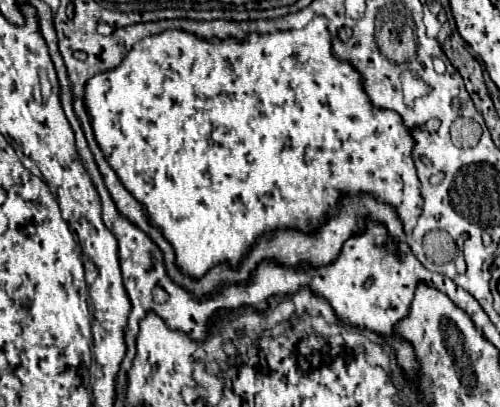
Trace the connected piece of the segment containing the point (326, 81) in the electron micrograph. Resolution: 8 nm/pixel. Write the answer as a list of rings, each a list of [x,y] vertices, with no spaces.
[[[314,16],[314,20],[300,30],[276,30],[272,34],[248,34],[246,38],[226,40],[202,40],[186,30],[166,30],[156,36],[142,38],[132,46],[128,56],[112,70],[92,76],[84,86],[84,106],[90,116],[90,124],[98,146],[102,148],[108,164],[118,174],[126,190],[142,204],[144,214],[152,226],[172,244],[176,252],[176,266],[190,278],[202,278],[216,264],[230,264],[238,268],[248,256],[260,236],[274,230],[304,230],[306,222],[312,228],[320,228],[324,220],[334,214],[336,202],[346,194],[370,194],[376,200],[392,206],[404,224],[404,232],[410,234],[422,212],[424,200],[420,194],[420,180],[412,160],[412,132],[404,124],[398,112],[372,106],[362,86],[362,74],[348,62],[340,60],[332,52],[332,40],[328,32],[328,20]]]

